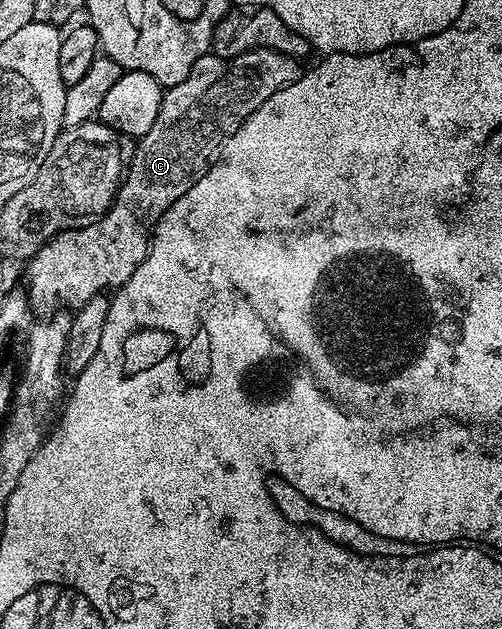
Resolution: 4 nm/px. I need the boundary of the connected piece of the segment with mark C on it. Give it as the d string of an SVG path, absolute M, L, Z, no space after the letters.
M260 47L230 59L221 59L212 53L199 57L191 73L187 73L187 77L179 81L179 85L168 88L162 94L159 117L155 117L155 125L151 125L151 129L147 129L147 133L136 140L137 147L135 143L125 177L108 213L91 225L60 231L28 260L27 294L30 308L38 316L53 317L64 312L61 311L64 307L82 307L84 303L91 301L91 297L122 287L131 273L135 273L143 257L147 257L153 228L163 217L163 213L167 213L167 209L171 209L171 205L175 205L175 201L179 201L179 197L183 197L183 193L187 193L187 189L191 189L191 185L195 185L195 181L199 181L199 177L207 173L225 140L240 129L243 120L251 117L251 113L255 113L255 109L259 109L259 105L263 105L263 101L267 101L271 93L299 81L301 74L302 60L272 51L269 47Z

